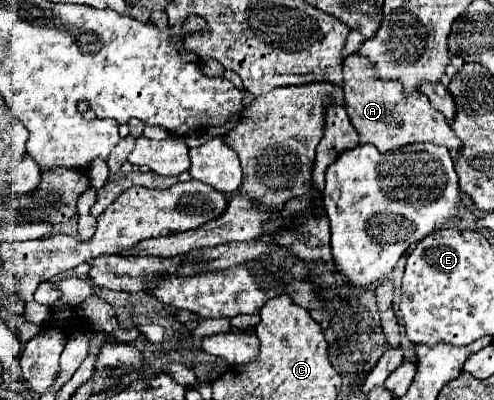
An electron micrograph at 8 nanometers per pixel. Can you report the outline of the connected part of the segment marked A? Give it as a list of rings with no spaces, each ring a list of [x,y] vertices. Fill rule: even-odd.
[[[349,55],[343,65],[345,73],[345,107],[355,131],[361,137],[361,143],[375,145],[381,153],[411,145],[411,143],[439,143],[445,145],[451,153],[457,153],[461,147],[459,137],[451,129],[443,113],[433,109],[427,95],[419,89],[405,95],[405,87],[399,81],[381,81],[375,65],[367,57]]]

